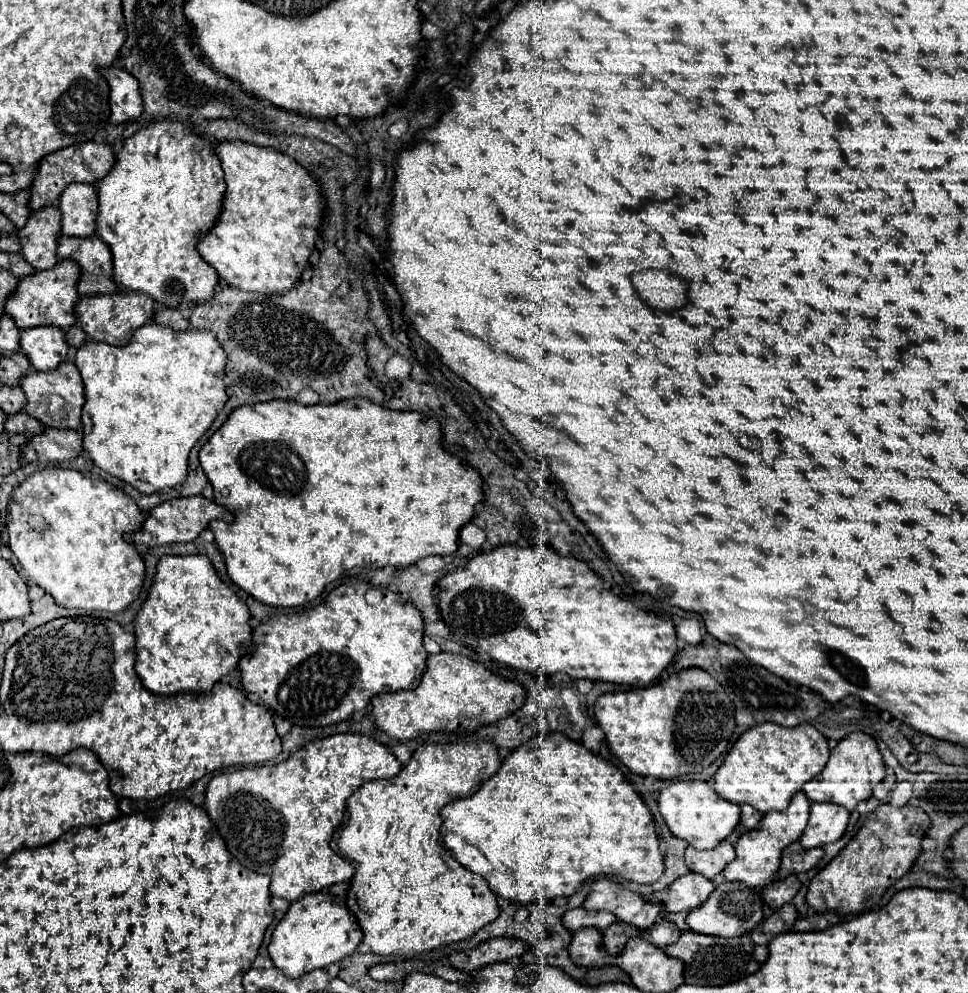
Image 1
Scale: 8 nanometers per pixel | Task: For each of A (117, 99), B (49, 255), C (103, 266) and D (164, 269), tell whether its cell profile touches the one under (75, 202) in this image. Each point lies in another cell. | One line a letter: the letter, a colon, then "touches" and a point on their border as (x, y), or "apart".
A: apart
B: touches (61, 219)
C: touches (78, 236)
D: touches (97, 210)

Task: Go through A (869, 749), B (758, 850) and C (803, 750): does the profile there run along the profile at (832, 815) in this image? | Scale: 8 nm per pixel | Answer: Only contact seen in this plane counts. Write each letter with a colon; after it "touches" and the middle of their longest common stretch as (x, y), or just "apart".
A: touches (832, 802)
B: touches (807, 821)
C: apart

